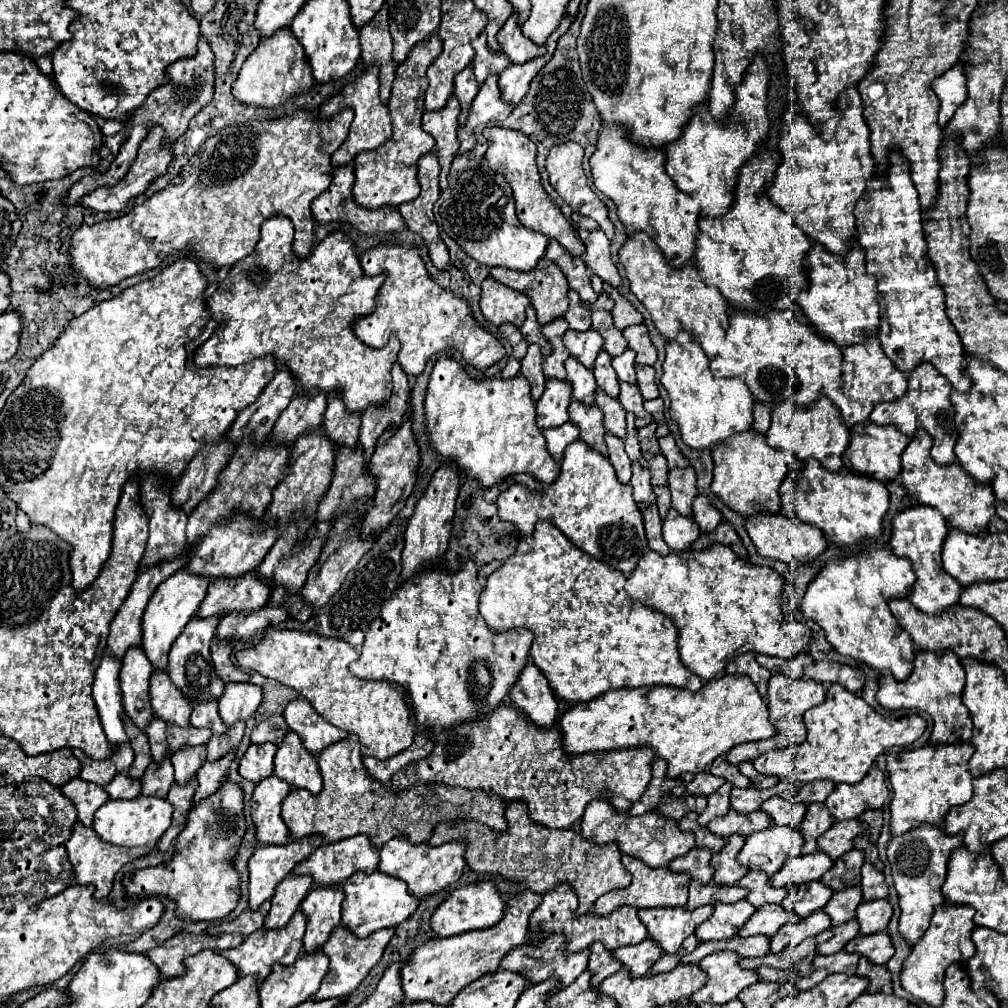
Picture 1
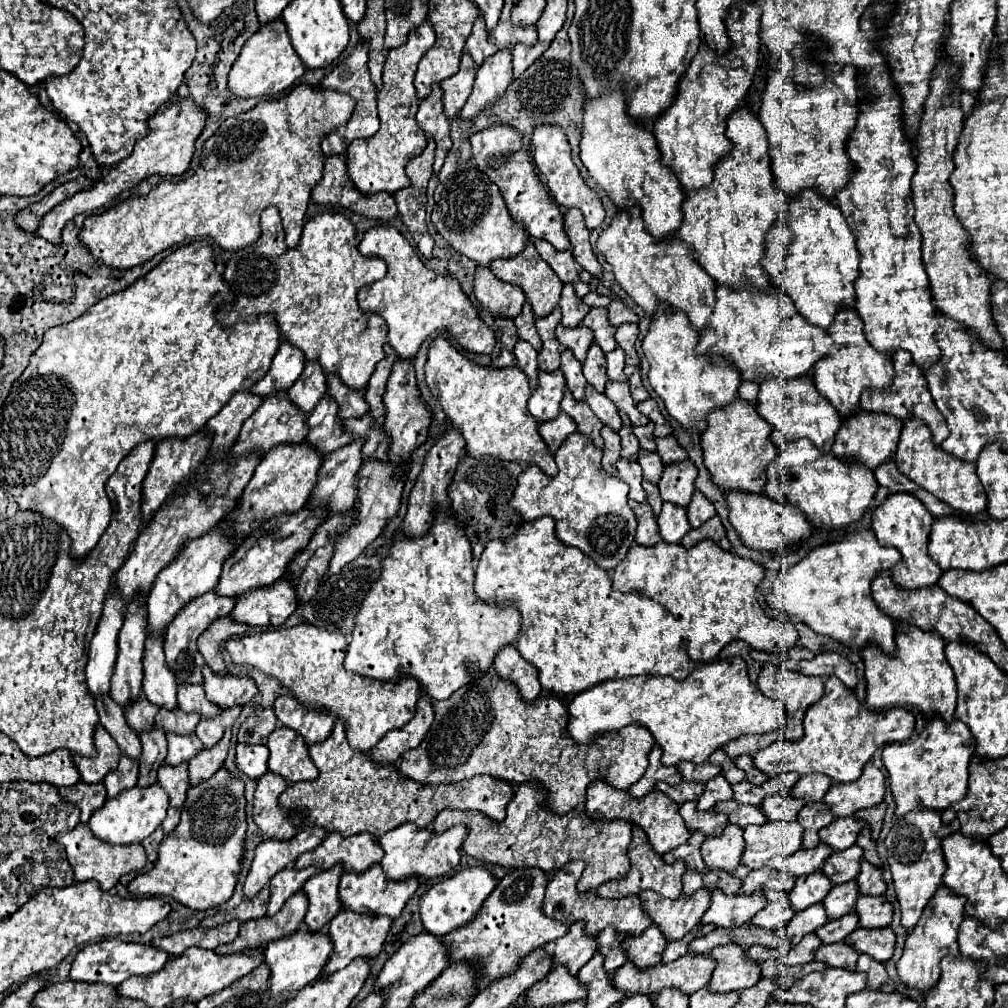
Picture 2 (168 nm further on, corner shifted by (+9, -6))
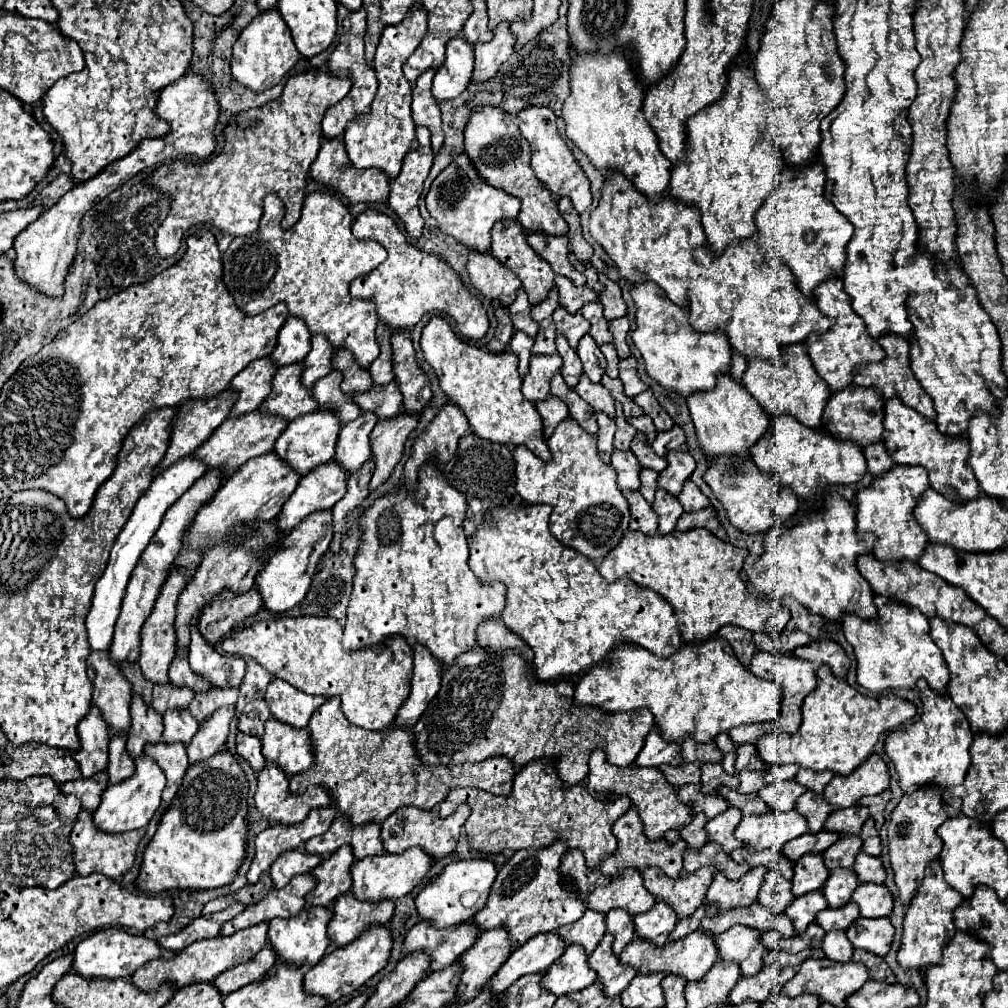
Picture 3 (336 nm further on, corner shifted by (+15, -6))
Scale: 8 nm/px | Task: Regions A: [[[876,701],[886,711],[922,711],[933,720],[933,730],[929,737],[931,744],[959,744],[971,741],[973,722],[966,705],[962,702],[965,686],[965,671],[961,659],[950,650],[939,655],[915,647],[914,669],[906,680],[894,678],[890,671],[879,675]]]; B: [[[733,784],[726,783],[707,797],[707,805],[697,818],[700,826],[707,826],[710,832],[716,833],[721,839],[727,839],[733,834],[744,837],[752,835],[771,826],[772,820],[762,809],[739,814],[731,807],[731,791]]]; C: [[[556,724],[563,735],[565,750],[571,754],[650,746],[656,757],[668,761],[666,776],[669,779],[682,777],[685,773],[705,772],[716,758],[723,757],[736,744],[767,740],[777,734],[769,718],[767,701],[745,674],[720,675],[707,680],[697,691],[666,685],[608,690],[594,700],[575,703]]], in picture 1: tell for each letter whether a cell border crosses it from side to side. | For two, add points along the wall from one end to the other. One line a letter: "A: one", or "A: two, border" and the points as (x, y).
A: one
B: two, border (731, 807), (722, 815), (716, 815), (707, 825)
C: one

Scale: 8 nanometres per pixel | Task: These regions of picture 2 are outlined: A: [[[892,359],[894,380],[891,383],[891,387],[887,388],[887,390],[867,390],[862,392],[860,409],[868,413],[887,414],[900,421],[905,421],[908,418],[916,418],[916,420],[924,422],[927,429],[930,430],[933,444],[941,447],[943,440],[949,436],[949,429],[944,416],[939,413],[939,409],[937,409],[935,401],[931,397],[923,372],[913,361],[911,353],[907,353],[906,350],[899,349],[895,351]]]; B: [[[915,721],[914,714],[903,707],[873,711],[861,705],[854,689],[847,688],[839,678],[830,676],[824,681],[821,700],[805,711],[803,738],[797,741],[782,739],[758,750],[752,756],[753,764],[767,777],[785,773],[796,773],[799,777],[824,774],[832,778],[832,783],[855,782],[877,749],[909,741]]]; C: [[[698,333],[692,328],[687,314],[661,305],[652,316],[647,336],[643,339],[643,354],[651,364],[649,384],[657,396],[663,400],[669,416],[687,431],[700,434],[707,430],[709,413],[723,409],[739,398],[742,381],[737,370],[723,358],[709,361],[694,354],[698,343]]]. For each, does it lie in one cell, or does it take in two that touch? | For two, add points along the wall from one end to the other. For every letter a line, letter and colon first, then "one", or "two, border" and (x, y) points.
A: one
B: one
C: one

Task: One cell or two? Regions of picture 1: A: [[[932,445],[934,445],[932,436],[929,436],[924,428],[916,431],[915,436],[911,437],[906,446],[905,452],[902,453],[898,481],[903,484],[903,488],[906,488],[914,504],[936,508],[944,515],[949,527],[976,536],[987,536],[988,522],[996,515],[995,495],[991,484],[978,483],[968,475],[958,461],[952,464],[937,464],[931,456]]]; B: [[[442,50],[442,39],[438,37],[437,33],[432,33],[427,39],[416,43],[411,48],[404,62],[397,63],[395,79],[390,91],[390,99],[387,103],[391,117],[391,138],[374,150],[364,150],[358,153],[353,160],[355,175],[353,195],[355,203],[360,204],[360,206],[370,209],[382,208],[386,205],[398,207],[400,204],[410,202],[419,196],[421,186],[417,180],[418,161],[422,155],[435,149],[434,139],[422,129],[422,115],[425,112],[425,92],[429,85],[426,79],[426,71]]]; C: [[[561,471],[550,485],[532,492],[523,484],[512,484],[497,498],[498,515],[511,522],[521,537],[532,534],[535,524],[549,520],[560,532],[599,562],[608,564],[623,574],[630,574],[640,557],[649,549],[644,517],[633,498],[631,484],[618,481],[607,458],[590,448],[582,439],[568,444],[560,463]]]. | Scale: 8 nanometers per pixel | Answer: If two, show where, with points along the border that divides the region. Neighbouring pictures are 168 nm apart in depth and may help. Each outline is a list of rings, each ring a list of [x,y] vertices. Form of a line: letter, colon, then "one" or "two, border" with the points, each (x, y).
A: one
B: one
C: one

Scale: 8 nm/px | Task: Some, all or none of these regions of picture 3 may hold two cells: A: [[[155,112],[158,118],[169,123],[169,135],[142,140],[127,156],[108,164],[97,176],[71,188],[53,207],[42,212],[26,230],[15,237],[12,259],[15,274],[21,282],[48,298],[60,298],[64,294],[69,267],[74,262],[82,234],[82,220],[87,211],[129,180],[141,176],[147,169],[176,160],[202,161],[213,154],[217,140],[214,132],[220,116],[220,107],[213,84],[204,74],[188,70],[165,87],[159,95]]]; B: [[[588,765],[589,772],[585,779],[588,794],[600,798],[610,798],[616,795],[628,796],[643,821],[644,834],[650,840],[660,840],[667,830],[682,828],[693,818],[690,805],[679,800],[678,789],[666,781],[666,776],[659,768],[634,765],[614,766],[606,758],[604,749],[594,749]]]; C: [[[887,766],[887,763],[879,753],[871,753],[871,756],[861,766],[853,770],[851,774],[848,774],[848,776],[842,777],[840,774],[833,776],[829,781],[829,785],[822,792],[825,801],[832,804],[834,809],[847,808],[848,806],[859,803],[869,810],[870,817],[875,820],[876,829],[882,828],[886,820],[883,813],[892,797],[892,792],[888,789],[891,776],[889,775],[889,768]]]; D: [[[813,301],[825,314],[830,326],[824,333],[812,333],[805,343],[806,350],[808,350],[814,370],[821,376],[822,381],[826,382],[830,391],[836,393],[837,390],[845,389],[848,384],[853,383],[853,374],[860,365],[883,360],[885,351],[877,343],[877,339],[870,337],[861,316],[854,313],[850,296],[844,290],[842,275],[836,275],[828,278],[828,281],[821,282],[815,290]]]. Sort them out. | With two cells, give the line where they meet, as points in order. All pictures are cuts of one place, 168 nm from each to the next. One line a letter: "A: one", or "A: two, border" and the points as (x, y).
A: one
B: one
C: two, border (888, 789), (879, 794), (865, 795), (858, 802)
D: one

